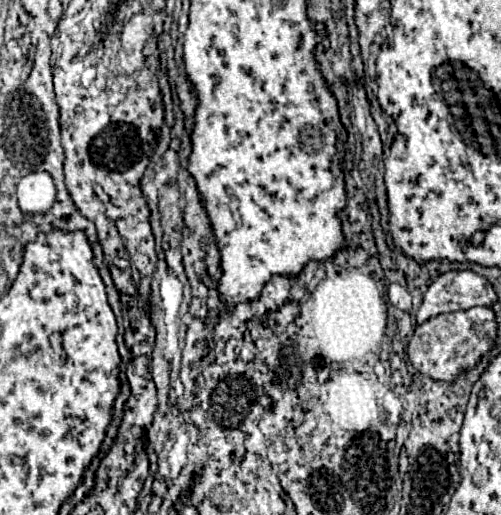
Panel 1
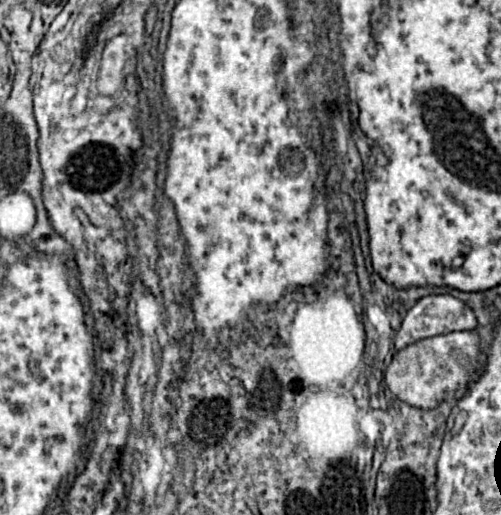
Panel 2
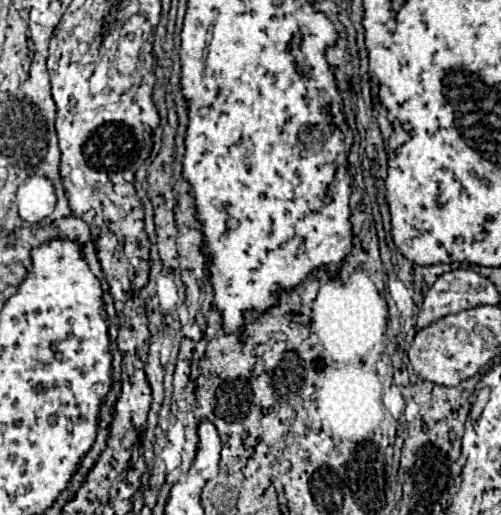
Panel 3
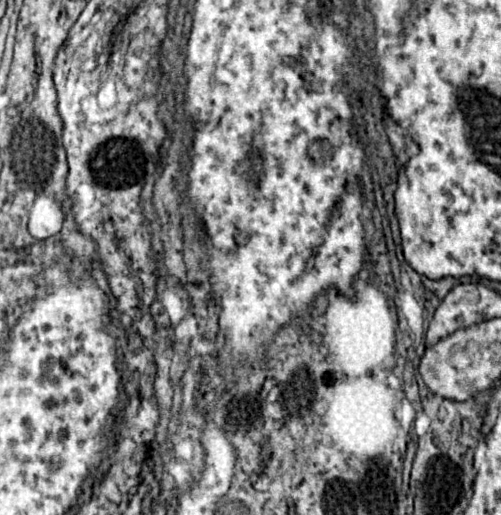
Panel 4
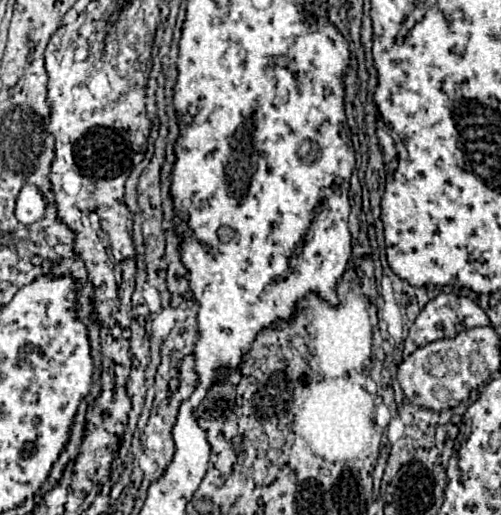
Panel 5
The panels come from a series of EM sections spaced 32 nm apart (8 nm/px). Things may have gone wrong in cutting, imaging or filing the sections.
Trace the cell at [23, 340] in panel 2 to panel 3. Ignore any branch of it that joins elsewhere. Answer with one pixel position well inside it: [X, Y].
[36, 407]

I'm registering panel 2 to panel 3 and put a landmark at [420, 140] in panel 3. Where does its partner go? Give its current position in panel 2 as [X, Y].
[400, 164]

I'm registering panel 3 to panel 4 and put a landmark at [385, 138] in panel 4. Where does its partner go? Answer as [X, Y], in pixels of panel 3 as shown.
[376, 124]

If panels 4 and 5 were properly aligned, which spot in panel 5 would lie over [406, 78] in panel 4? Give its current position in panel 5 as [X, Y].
[398, 84]

